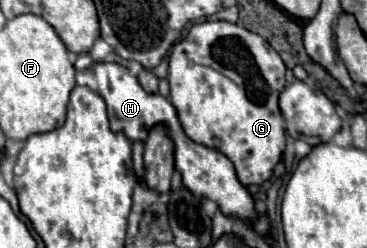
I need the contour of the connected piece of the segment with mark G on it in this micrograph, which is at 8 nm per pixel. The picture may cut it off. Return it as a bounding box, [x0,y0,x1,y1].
[168,21,286,185]

